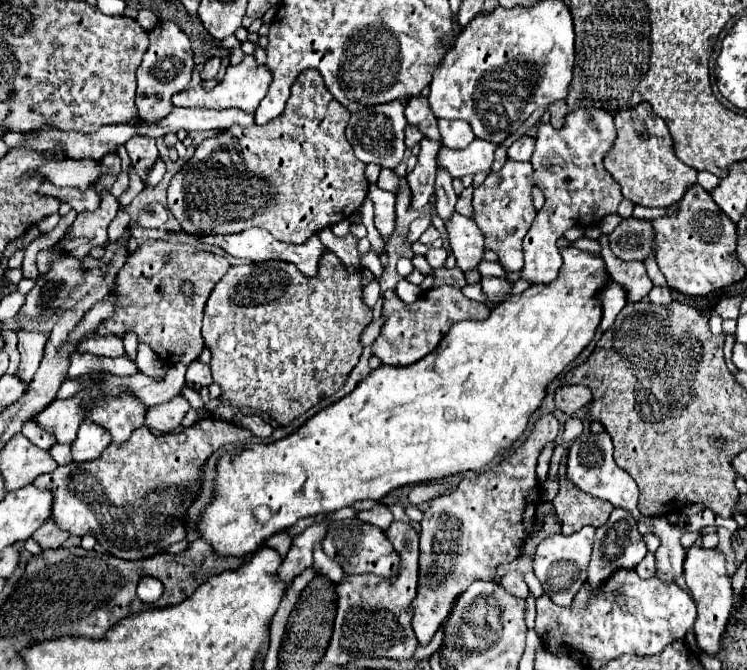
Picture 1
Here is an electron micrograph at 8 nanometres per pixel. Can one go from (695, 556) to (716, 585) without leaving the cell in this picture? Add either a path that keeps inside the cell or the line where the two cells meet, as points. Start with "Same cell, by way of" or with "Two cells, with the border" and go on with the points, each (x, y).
Same cell, by way of (707, 572)

